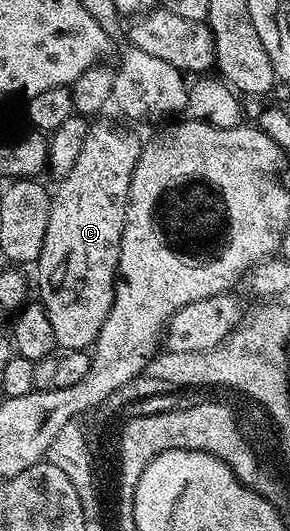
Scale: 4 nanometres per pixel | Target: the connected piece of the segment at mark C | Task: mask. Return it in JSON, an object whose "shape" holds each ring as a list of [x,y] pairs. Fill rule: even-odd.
{"shape":[[[93,121],[86,132],[82,152],[74,168],[64,178],[59,179],[57,190],[51,191],[52,207],[50,221],[46,223],[46,240],[42,240],[42,252],[36,257],[36,282],[40,285],[38,301],[50,316],[54,328],[57,347],[61,351],[87,351],[96,345],[96,337],[102,332],[102,324],[110,316],[110,308],[116,295],[116,269],[120,259],[122,228],[126,224],[126,208],[130,180],[138,164],[142,149],[142,138],[132,130],[111,126],[108,122]]]}

